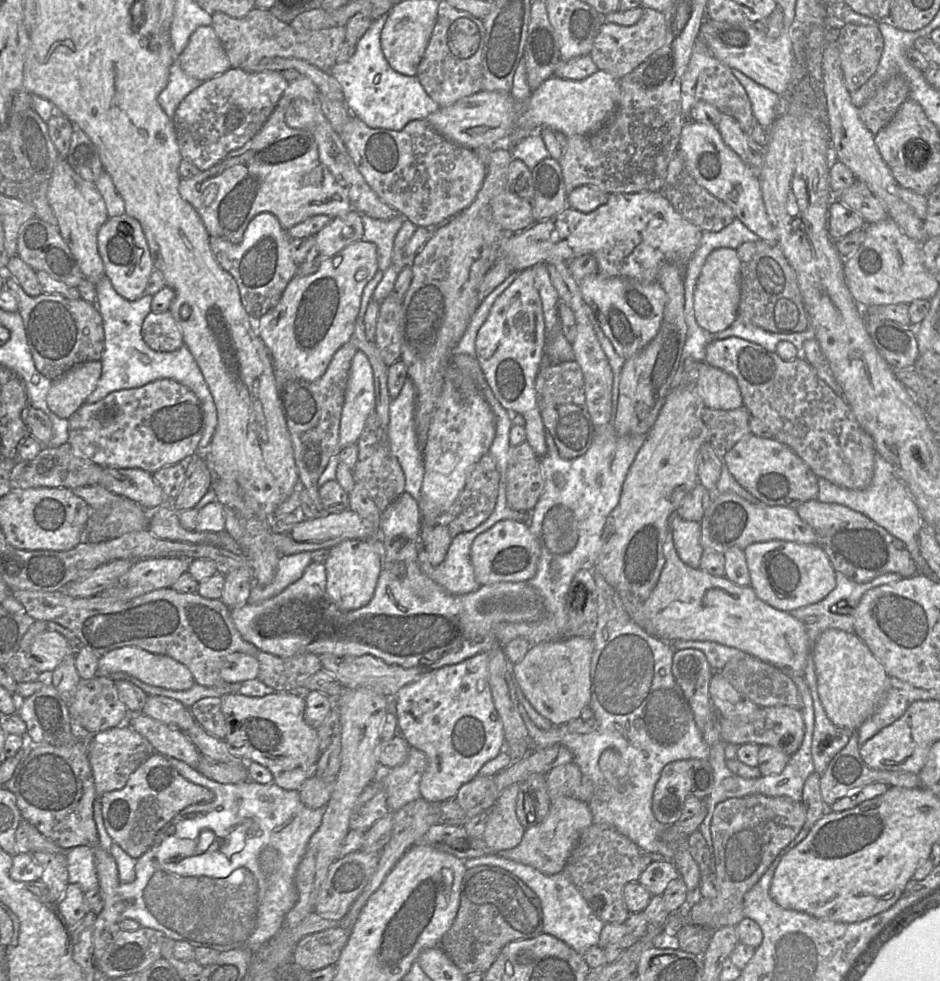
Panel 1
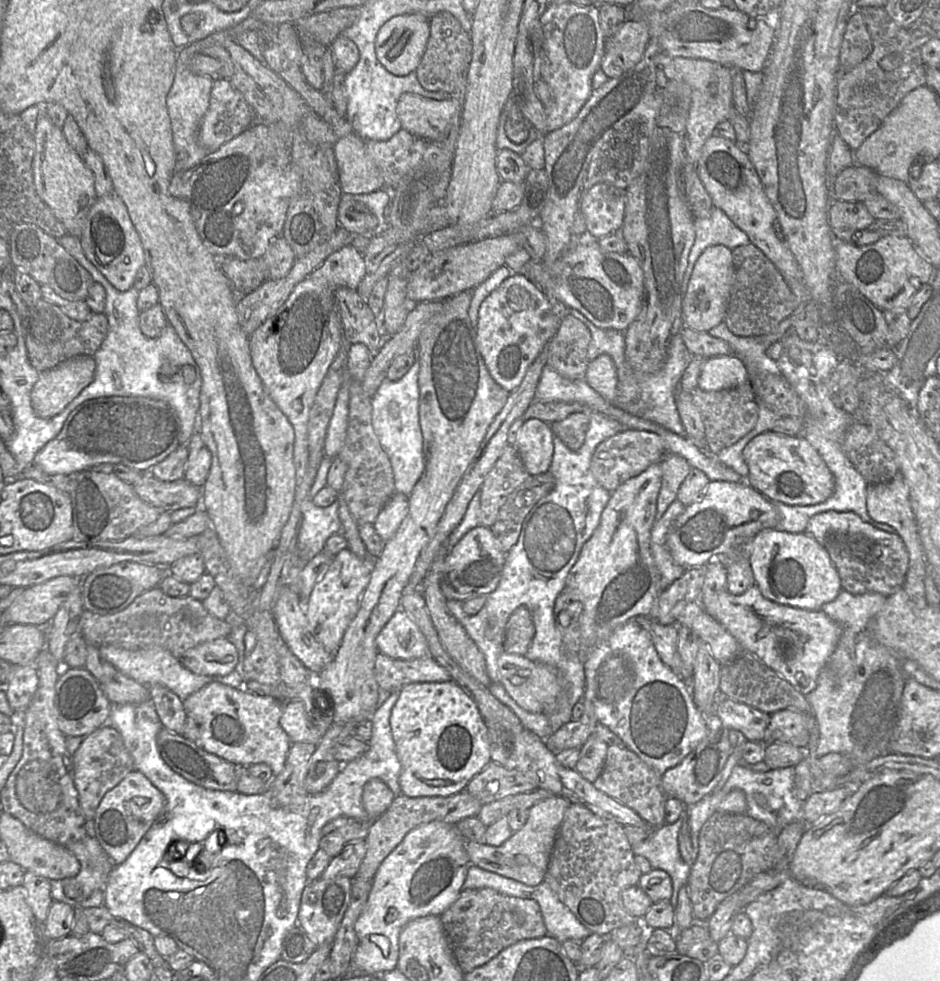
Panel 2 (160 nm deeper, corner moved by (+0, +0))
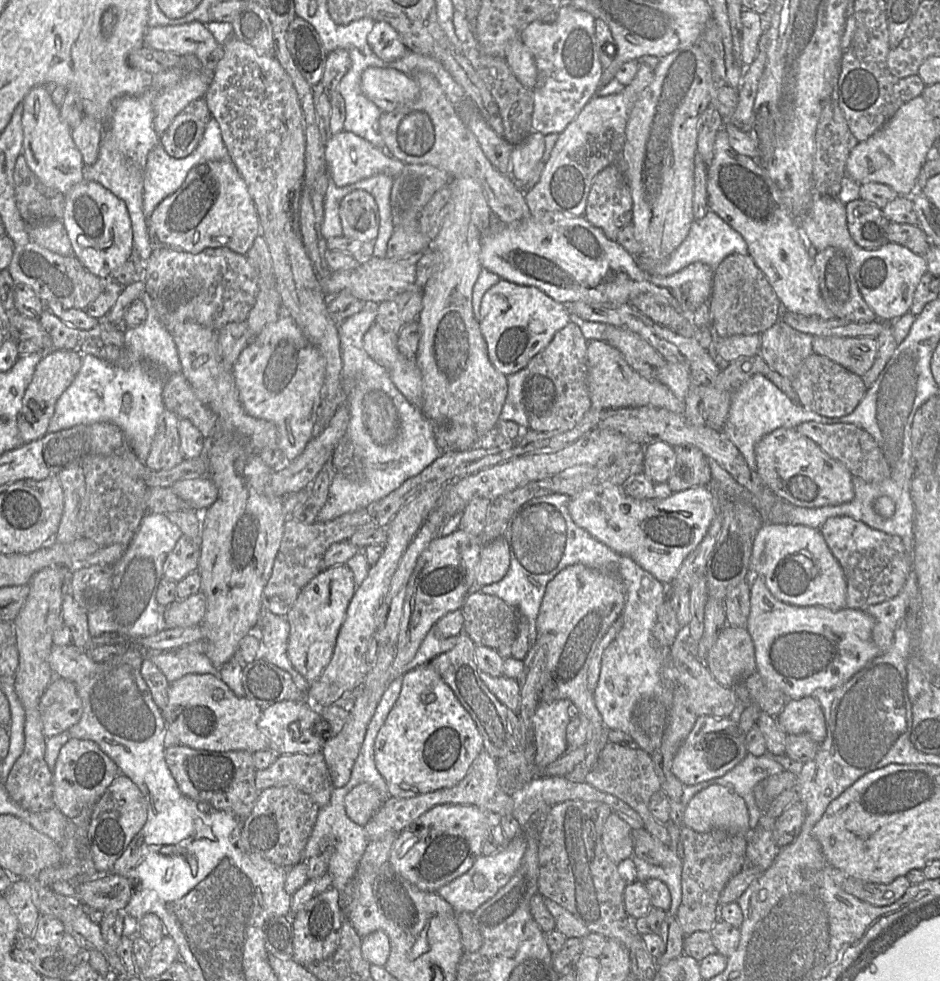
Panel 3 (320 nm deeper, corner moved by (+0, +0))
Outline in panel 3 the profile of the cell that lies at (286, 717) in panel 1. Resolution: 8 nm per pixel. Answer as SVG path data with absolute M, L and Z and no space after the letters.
M187 674L170 683L168 703L161 710L163 718L182 745L207 751L268 749L268 740L258 727L262 708L247 697L238 697L214 674Z

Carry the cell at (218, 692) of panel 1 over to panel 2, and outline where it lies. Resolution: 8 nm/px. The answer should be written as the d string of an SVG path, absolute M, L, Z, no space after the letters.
M106 644L100 646L99 650L105 660L110 662L118 671L122 672L127 677L148 687L160 684L173 691L182 701L211 682L220 682L233 688L243 688L245 683L243 673L241 674L238 670L234 670L225 676L205 676L196 674L186 668L170 652L161 647L125 649L119 646Z

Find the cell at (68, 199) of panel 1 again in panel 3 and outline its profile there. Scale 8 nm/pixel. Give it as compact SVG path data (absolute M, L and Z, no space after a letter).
M43 85L32 88L22 105L22 154L39 181L65 195L73 186L84 181L85 164L73 141L72 129L61 119L60 107L52 101Z

